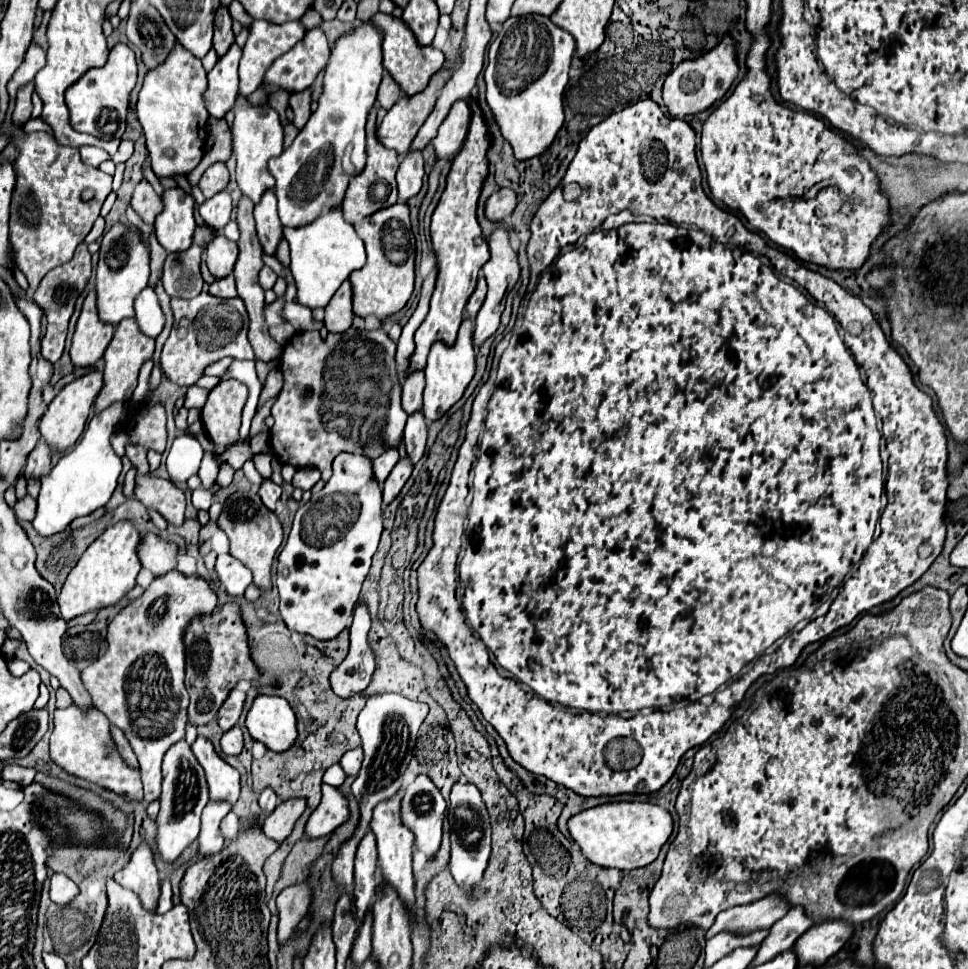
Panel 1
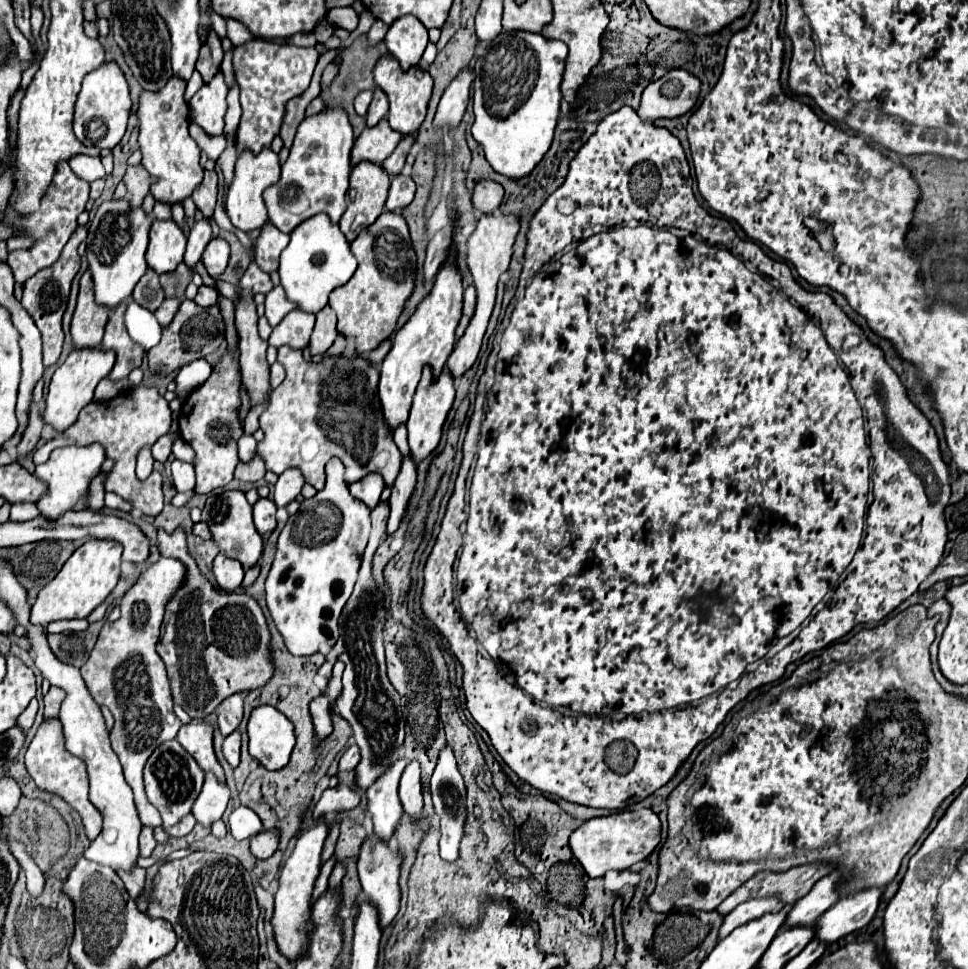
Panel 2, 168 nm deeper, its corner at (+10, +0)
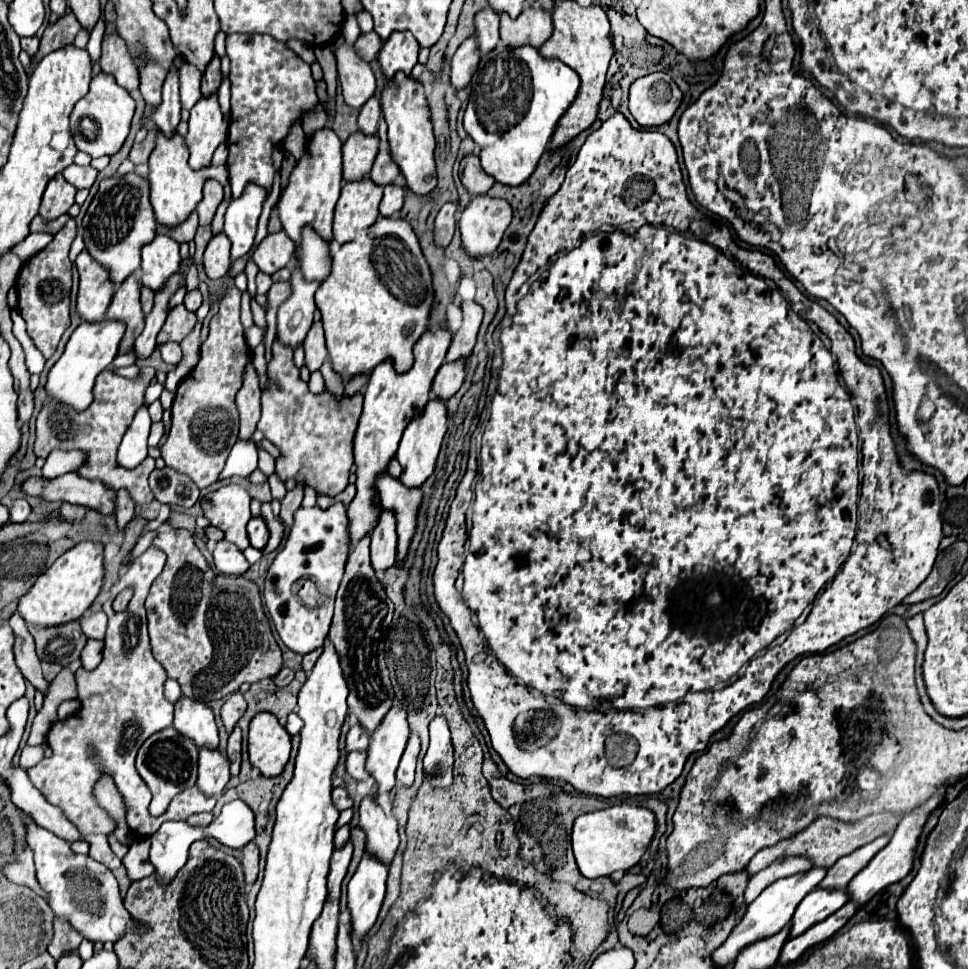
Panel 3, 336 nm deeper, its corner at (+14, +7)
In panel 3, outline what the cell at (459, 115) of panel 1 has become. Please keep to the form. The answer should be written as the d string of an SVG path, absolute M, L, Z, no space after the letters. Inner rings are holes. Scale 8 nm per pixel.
M468 38L458 46L456 54L452 56L452 70L450 70L450 84L454 86L454 90L462 90L470 84L472 74L478 68L478 60L480 54L474 38Z

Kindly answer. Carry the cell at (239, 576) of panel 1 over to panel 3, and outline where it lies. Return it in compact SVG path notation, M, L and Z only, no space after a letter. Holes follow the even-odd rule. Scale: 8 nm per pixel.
M220 540L214 548L214 566L220 574L226 576L240 576L250 568L244 554L238 552L238 548L234 548L234 544L226 540Z

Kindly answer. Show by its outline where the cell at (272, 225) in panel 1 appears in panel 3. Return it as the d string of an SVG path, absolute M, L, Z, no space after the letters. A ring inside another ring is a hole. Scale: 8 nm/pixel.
M284 230L268 234L258 248L252 252L252 260L258 268L266 274L274 274L276 270L284 268L294 252L294 242L284 234Z

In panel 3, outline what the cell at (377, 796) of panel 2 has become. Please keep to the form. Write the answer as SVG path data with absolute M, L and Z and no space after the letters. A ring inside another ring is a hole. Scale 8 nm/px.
M402 706L392 708L378 730L370 738L368 758L366 758L366 770L378 784L378 794L390 792L396 784L396 768L400 762L400 756L406 748L406 740L410 736L408 722L406 722L406 710Z

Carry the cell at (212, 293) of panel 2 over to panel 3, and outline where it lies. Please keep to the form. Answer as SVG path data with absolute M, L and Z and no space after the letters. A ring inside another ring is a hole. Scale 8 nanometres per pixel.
M190 290L190 292L186 294L186 298L184 298L184 306L186 306L188 310L196 312L196 310L200 308L200 304L202 304L202 294L200 294L200 290Z

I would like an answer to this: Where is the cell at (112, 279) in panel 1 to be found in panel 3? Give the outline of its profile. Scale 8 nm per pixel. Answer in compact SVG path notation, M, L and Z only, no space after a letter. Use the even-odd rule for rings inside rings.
M138 174L112 176L100 182L100 188L84 216L84 244L90 256L98 260L108 272L110 280L118 286L130 274L138 270L140 264L140 246L154 240L156 236L156 218L148 200L148 180Z

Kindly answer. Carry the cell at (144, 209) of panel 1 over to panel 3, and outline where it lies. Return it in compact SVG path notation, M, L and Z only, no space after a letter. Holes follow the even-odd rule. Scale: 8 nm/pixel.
M156 128L156 130L150 130L148 136L144 138L144 142L134 144L132 150L130 150L128 160L132 160L134 164L146 164L150 152L152 152L152 148L154 148L154 136L156 136L156 132L158 132L158 128Z

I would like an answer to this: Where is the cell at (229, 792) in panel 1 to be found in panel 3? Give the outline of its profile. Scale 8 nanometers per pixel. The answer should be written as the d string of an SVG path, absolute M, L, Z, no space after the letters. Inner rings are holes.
M180 698L174 704L174 728L194 740L198 748L218 748L218 728L212 710L190 698Z

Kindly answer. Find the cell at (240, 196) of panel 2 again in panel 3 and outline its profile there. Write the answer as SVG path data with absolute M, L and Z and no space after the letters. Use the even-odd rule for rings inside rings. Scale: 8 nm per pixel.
M250 182L246 184L240 198L234 198L224 214L224 234L232 242L232 258L240 258L250 252L258 218L262 214L262 206L268 198L268 190Z

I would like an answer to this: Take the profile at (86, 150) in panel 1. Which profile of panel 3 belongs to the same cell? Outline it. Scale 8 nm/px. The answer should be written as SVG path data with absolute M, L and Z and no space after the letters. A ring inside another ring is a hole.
M70 164L68 168L64 168L64 178L74 184L76 188L90 188L98 176L98 170L92 166L78 166L78 164Z

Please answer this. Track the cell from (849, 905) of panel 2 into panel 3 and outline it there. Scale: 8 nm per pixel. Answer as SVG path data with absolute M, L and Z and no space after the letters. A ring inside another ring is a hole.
M934 796L930 798L926 804L922 804L918 810L914 810L912 814L904 816L900 820L900 824L896 826L896 832L892 836L892 840L888 842L886 848L882 848L874 860L870 860L870 864L866 868L862 868L862 872L858 872L858 876L854 876L854 880L850 880L850 884L846 888L850 888L850 902L856 902L858 906L864 906L874 894L878 894L882 888L902 880L910 870L912 870L912 860L914 860L914 848L918 844L918 836L922 832L922 826L928 818L928 814L940 804L942 796Z

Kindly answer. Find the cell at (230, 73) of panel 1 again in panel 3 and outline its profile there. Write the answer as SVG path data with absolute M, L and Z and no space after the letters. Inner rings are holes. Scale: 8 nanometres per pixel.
M218 94L202 96L190 110L186 144L190 148L190 166L204 168L210 166L210 158L220 142L226 140L226 124L222 120L222 110L218 104Z

